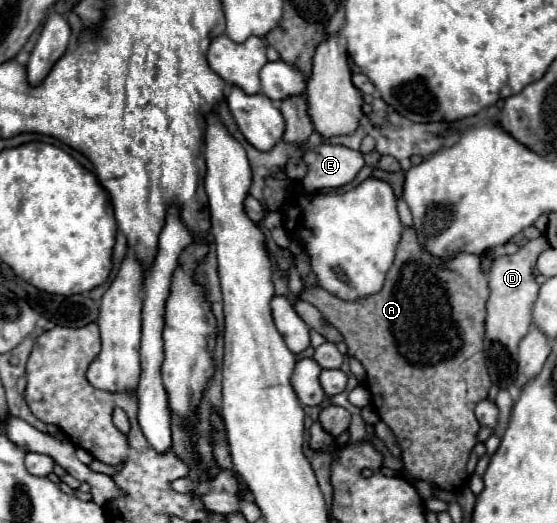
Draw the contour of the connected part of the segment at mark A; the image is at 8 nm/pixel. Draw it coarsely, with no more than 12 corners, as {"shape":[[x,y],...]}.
{"shape":[[403,229],[379,293],[299,299],[365,367],[403,475],[467,483],[487,277]]}

